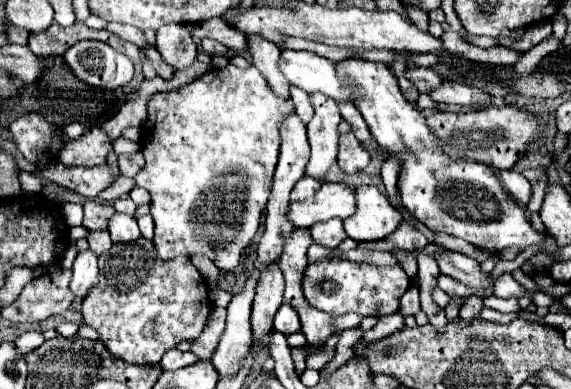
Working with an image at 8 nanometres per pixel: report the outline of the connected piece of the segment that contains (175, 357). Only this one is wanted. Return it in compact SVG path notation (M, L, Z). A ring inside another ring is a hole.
M171 349L171 351L167 351L163 355L163 359L159 361L159 365L161 365L163 371L167 371L167 369L173 371L173 369L179 369L179 367L185 367L185 365L193 365L195 361L199 361L199 359L191 351L183 353L179 349Z

